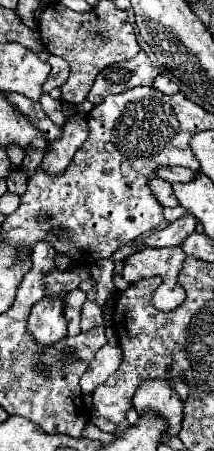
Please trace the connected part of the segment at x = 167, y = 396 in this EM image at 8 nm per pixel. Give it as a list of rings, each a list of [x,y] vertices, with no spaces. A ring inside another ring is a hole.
[[[154,378],[154,380],[142,382],[138,386],[138,390],[134,392],[132,406],[138,414],[144,414],[146,410],[154,410],[162,418],[166,418],[166,422],[170,424],[168,434],[178,434],[180,432],[184,402],[174,392],[170,380]]]

